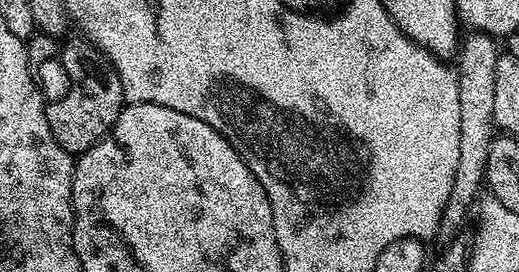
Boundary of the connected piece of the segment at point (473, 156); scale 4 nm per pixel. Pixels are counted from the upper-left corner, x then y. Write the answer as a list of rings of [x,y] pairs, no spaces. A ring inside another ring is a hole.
[[[485,32],[466,34],[457,55],[457,72],[460,99],[460,155],[455,181],[447,205],[441,215],[437,239],[449,242],[464,223],[469,207],[478,198],[479,187],[484,184],[486,161],[490,145],[495,138],[495,72],[501,56],[498,40]],[[498,47],[498,49],[497,49]],[[477,195],[477,196],[476,196]]]

